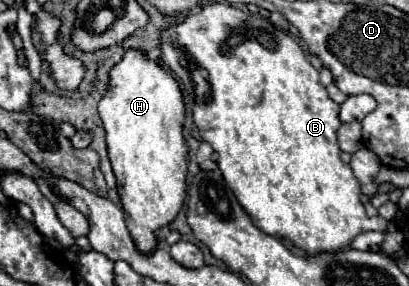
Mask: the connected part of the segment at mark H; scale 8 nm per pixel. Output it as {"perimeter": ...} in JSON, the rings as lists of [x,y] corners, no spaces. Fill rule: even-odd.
{"perimeter":[[[128,48],[118,64],[108,72],[108,90],[98,102],[98,114],[106,130],[106,144],[116,174],[118,194],[128,214],[128,228],[140,252],[150,252],[158,244],[158,228],[170,224],[186,196],[186,172],[188,172],[188,144],[182,134],[186,116],[184,94],[178,80],[158,60],[150,58],[138,48]]]}

